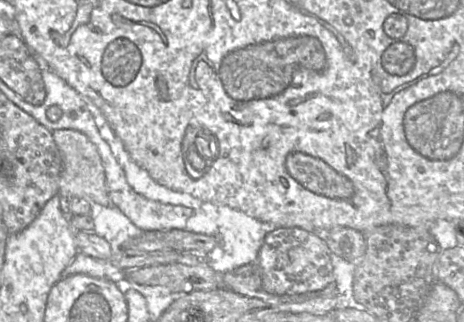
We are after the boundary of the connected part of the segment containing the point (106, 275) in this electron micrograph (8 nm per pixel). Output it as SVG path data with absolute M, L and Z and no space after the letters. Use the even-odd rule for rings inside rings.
M78 252L71 263L63 270L62 278L74 274L85 274L94 278L106 279L119 285L126 277L126 272L110 261L93 258L82 252Z

